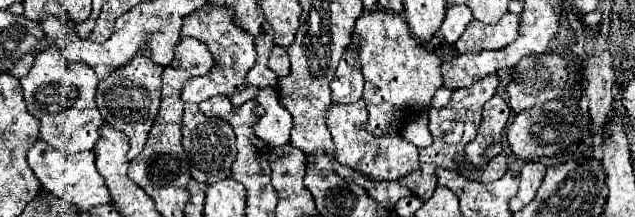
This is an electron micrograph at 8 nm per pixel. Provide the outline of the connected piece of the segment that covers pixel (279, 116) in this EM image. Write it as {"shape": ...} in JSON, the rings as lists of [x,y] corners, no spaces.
{"shape":[[[264,88],[264,110],[266,113],[254,125],[254,132],[271,148],[280,144],[290,144],[292,116],[286,108],[280,106],[278,94],[274,88]]]}

